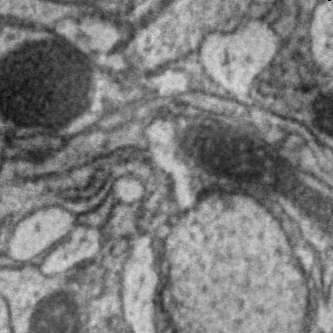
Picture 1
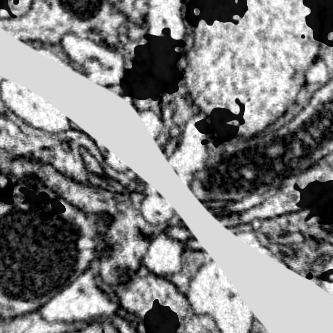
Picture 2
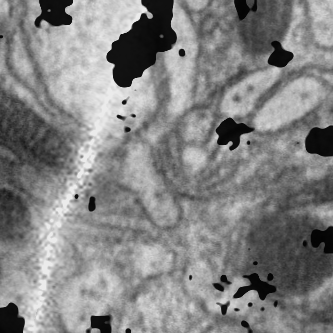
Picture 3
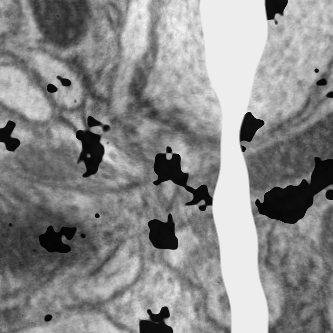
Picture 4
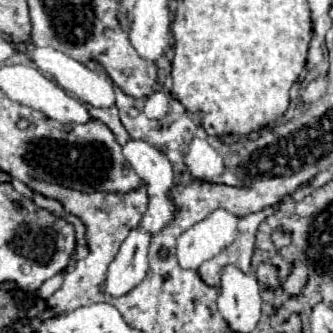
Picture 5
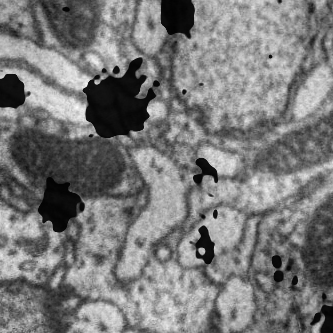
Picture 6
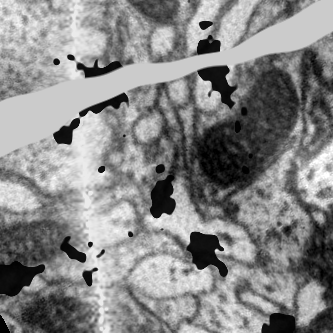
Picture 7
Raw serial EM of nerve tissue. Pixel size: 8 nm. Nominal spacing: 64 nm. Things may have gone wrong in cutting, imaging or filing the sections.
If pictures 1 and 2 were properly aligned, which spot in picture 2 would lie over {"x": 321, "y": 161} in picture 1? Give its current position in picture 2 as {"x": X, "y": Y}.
{"x": 328, "y": 173}

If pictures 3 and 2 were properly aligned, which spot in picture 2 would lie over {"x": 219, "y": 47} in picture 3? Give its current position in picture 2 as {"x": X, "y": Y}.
{"x": 126, "y": 14}

